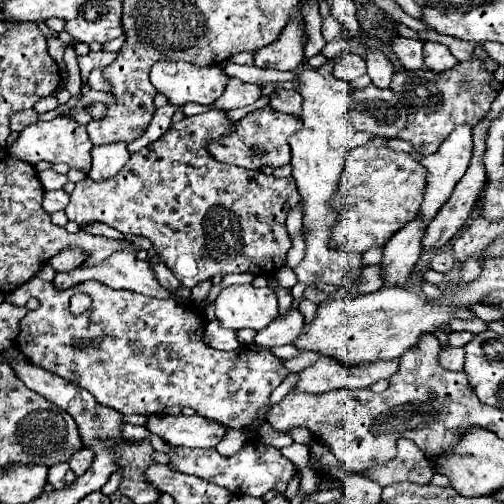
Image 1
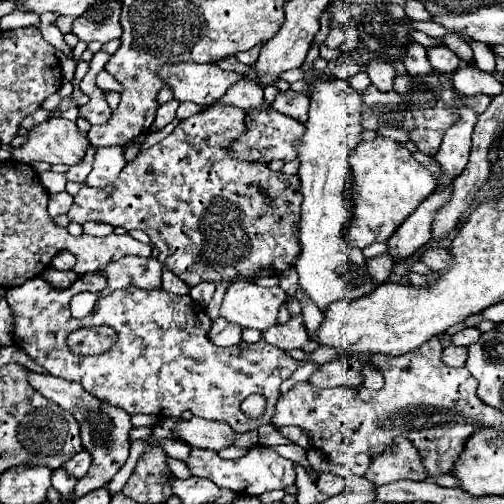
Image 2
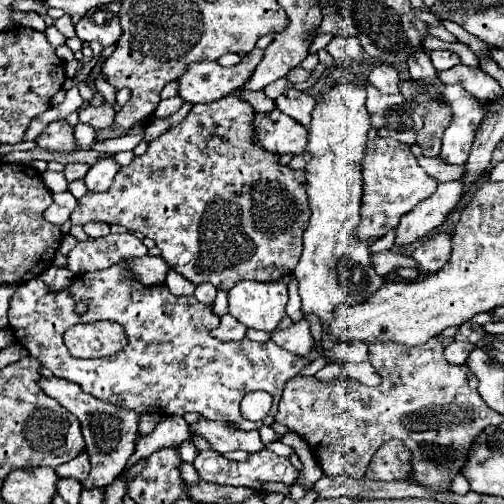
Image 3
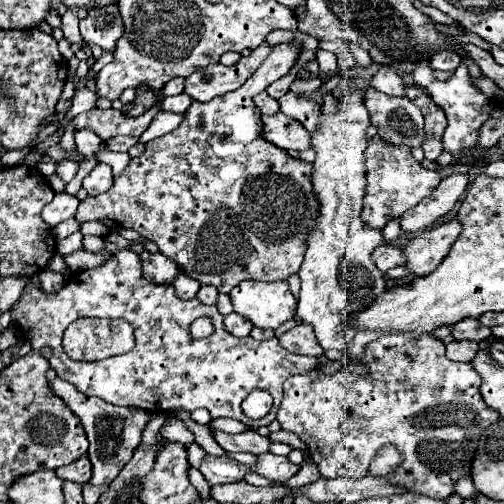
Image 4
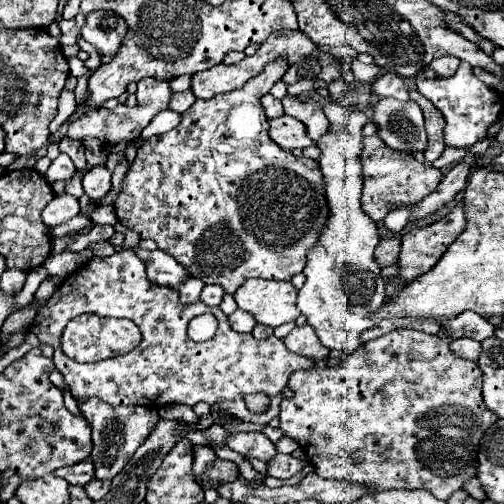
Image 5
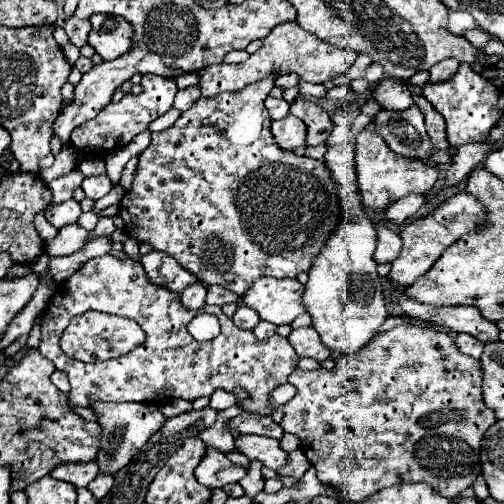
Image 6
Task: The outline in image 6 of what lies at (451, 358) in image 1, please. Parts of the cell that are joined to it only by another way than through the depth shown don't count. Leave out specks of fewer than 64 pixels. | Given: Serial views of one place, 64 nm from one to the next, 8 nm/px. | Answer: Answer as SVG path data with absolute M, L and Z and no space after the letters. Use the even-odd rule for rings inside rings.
M458 334L456 344L458 344L460 352L464 352L466 356L472 356L472 358L480 358L484 352L484 344L470 334Z

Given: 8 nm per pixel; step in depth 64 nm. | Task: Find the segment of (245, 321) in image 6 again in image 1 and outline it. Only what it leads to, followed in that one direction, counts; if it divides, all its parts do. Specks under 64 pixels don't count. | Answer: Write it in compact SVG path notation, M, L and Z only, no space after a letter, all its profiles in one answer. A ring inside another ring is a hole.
M218 320L208 322L206 332L204 332L204 340L208 340L208 344L216 350L232 350L232 348L240 346L236 330L224 328Z

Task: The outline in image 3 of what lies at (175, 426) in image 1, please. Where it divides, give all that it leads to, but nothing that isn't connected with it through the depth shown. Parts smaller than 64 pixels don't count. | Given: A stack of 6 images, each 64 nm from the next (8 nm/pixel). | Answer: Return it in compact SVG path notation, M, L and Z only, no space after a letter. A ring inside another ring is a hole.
M198 420L196 424L190 424L192 434L204 436L214 450L220 454L234 452L234 450L246 450L246 452L260 452L264 450L264 442L258 434L258 430L230 430L224 422L212 422L212 420Z

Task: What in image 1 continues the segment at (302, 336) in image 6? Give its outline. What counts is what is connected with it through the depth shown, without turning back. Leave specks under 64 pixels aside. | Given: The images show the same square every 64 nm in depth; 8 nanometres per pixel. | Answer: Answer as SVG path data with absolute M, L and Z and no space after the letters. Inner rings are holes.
M290 310L286 316L278 318L276 322L268 324L268 328L256 332L256 344L260 346L284 346L294 344L304 330L304 316L298 310Z

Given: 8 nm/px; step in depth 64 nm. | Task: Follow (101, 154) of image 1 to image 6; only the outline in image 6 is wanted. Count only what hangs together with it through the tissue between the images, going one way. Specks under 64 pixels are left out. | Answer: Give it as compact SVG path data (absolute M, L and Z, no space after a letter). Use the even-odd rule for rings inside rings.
M106 174L102 176L92 176L92 178L84 178L84 184L82 184L82 190L88 198L92 200L98 200L102 196L106 196L110 190L112 190L112 182Z

